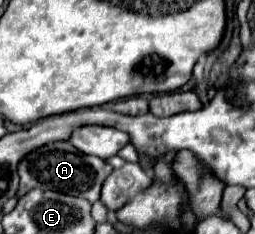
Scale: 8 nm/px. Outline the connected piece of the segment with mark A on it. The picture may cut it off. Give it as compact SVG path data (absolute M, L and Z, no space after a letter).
M69 141L47 143L21 159L21 163L17 167L17 173L21 177L17 197L21 199L27 191L39 187L39 189L51 189L51 191L61 191L61 193L69 193L75 197L83 197L83 199L95 203L95 201L99 201L103 181L107 179L107 175L111 175L111 171L113 171L113 167L107 161L77 151Z

